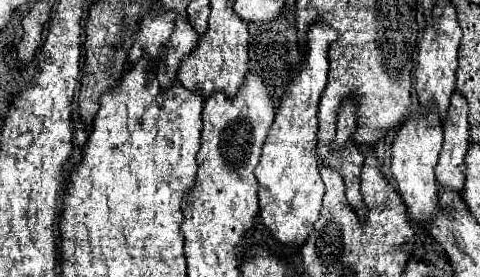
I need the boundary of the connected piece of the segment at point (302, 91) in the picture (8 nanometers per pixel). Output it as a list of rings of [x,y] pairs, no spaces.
[[[327,24],[311,26],[301,72],[289,84],[287,94],[281,100],[275,122],[265,140],[261,160],[255,168],[259,180],[259,216],[263,218],[269,234],[287,248],[301,248],[307,242],[307,236],[311,234],[321,212],[325,186],[319,176],[317,106],[327,84],[327,50],[335,38],[337,32]]]

